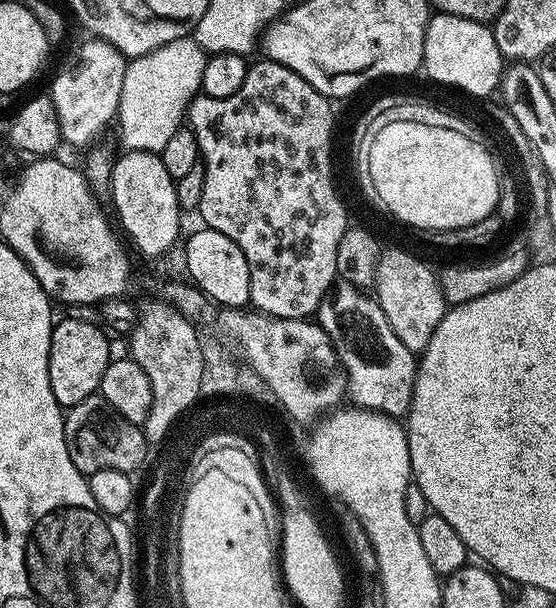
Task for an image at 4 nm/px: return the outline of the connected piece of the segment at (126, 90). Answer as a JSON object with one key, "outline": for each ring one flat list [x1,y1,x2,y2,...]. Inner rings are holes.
{"outline":[[184,35,128,60,117,112,117,121,123,124,123,141,127,149,162,152,173,133,184,124,185,114,200,92,207,59,208,54,203,48]]}

